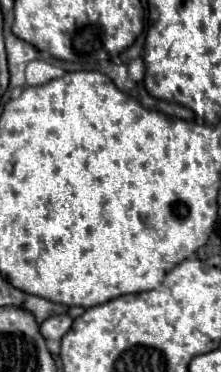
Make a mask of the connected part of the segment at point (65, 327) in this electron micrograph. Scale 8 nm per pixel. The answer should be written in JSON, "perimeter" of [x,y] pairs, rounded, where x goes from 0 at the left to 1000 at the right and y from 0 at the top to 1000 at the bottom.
{"perimeter":[[[271,844],[271,849],[235,849],[217,860],[199,860],[181,871],[181,898],[217,914],[271,914],[326,876],[326,855],[308,844]]]}

